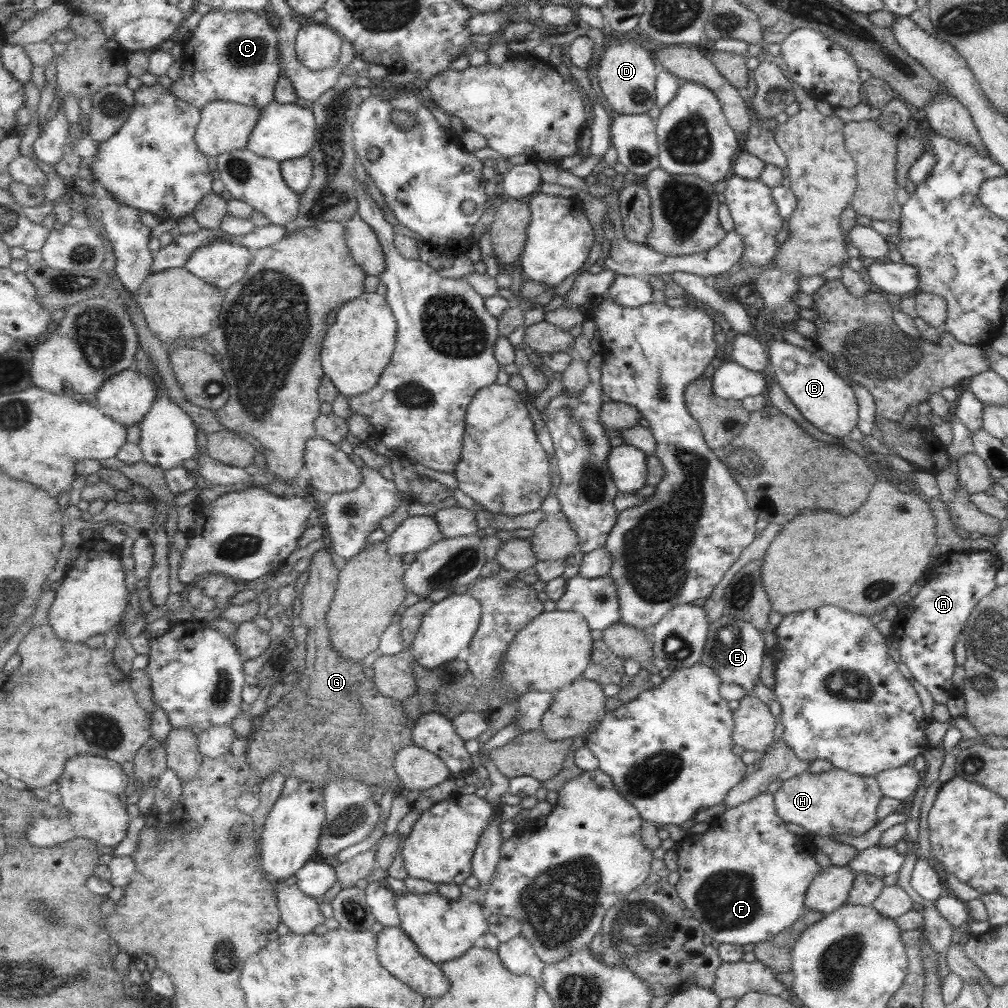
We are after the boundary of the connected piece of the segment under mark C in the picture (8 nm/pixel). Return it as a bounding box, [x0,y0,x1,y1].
[170,10,283,109]

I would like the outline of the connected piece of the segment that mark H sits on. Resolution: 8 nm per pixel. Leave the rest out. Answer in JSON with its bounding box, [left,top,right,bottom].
[772,767,884,837]

